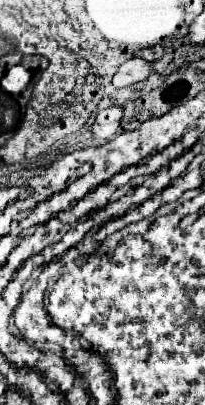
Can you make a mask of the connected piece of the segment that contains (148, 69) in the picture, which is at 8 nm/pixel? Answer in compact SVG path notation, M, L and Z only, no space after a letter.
M133 57L119 67L119 71L113 77L113 85L115 87L129 87L129 85L135 85L135 83L147 79L151 73L153 73L153 61Z

